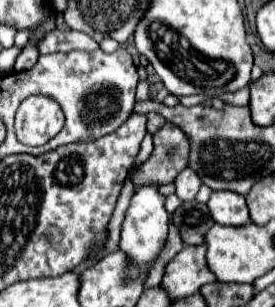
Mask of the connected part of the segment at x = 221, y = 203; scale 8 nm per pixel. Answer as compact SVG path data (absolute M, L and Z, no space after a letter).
M211 192L207 206L209 206L211 218L217 224L241 226L241 224L249 222L245 196L241 196L237 192Z

